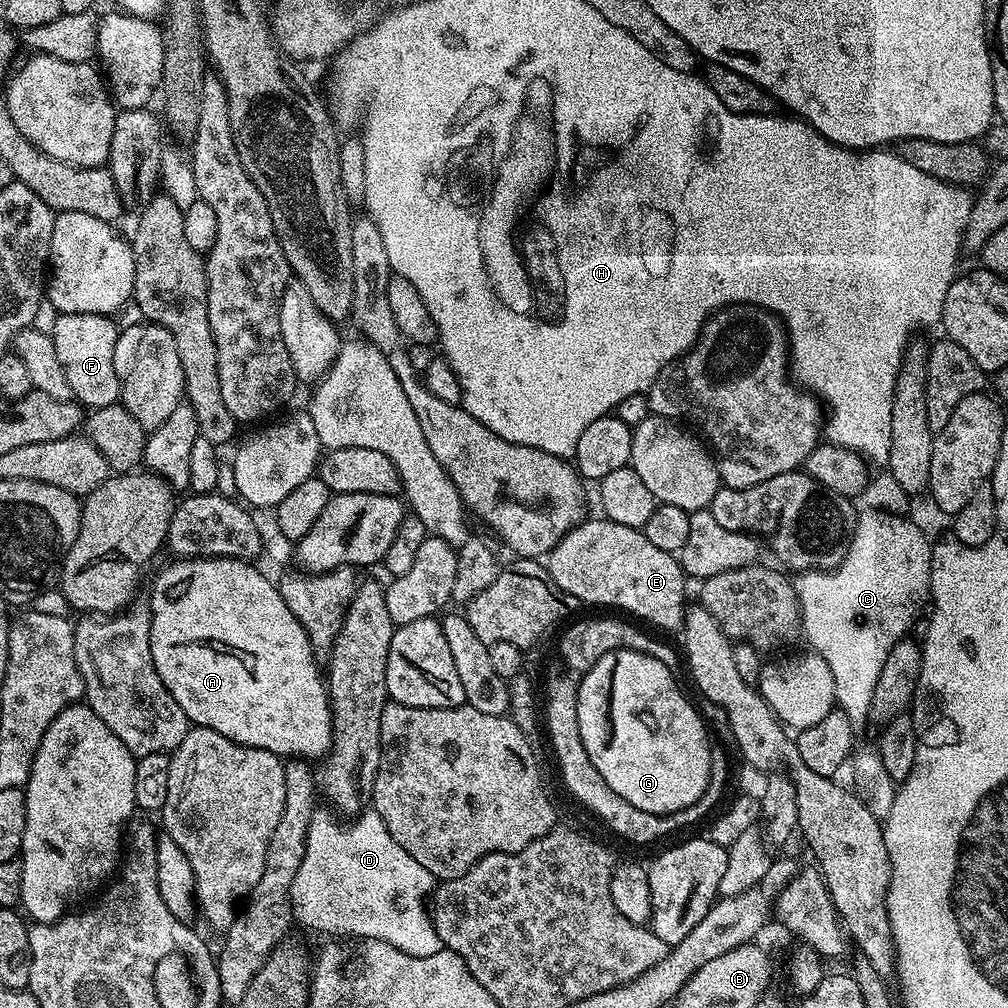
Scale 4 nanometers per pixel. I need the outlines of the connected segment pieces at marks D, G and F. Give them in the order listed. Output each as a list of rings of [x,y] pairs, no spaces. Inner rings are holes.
[[[320,806],[310,822],[306,854],[290,890],[295,923],[328,936],[360,936],[361,941],[386,942],[402,950],[402,954],[418,958],[442,951],[426,907],[434,888],[430,870],[414,862],[390,838],[386,822],[375,810],[359,813],[352,825],[339,824],[336,819],[335,811]]]
[[[619,648],[610,654],[602,654],[602,658],[594,662],[594,666],[584,675],[578,686],[578,734],[582,734],[582,746],[586,746],[586,754],[590,762],[594,762],[594,770],[602,774],[602,782],[606,782],[606,786],[610,786],[610,790],[614,790],[618,798],[626,798],[630,806],[638,806],[638,810],[646,810],[646,814],[658,814],[659,816],[669,816],[671,812],[677,812],[698,802],[698,798],[702,798],[706,790],[712,773],[714,748],[713,745],[708,745],[708,732],[704,729],[704,720],[696,713],[695,706],[684,697],[683,690],[676,685],[676,680],[672,675],[674,675],[673,669],[662,666],[658,658],[650,658],[650,654],[642,654],[638,650]]]
[[[59,313],[51,334],[54,350],[58,350],[58,362],[66,370],[66,382],[70,382],[73,397],[85,409],[110,406],[120,399],[120,379],[114,370],[114,346],[118,335],[115,319],[102,314]]]

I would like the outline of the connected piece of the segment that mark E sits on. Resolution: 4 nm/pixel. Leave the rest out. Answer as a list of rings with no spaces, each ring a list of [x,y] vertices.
[[[585,519],[552,547],[546,557],[550,578],[581,605],[605,604],[608,610],[621,608],[629,612],[624,613],[629,617],[637,616],[632,618],[645,620],[640,622],[653,624],[664,632],[683,629],[686,577],[679,559],[671,552],[658,550],[641,529],[599,519]]]

